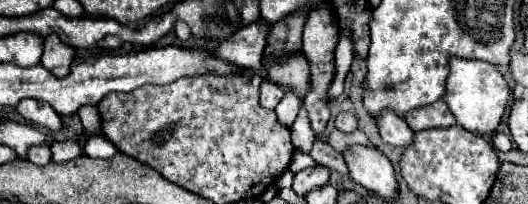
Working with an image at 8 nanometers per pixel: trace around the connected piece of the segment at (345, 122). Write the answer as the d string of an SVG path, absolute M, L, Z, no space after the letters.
M340 112L336 118L336 128L342 132L354 132L358 128L358 120L352 112Z

